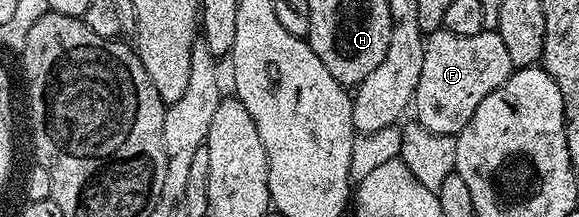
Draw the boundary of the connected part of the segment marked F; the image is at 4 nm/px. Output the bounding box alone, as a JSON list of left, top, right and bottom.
[413,30,513,137]

